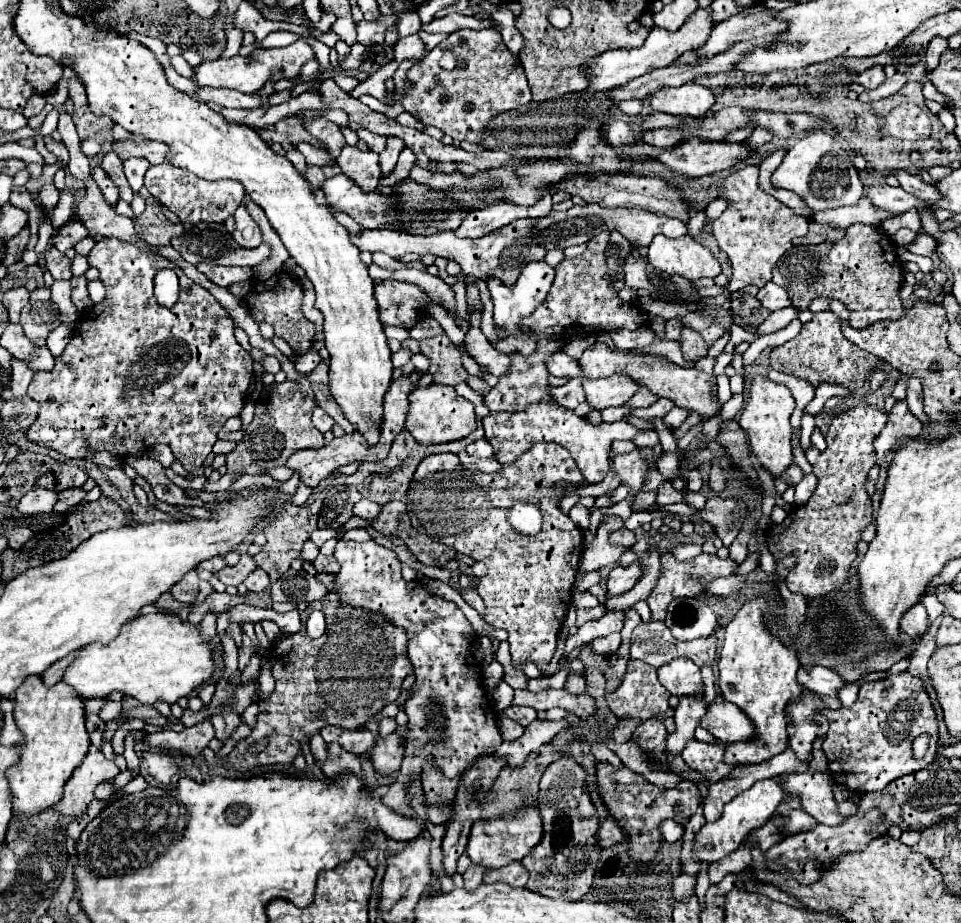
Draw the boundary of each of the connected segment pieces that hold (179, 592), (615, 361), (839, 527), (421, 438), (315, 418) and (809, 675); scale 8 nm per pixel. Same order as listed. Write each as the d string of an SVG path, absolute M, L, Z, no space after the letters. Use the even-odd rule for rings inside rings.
M192 570L190 574L186 574L180 582L176 582L172 586L172 596L180 602L192 604L198 598L198 590L200 590L198 586L200 586L200 578L198 578L196 570Z
M596 340L582 354L582 358L578 362L580 362L586 378L608 378L612 374L626 374L626 376L634 378L634 382L638 382L640 386L646 386L656 396L666 396L666 398L674 400L676 406L682 406L690 412L702 414L702 418L710 418L720 412L718 404L716 404L716 376L714 374L706 374L696 368L692 368L692 370L680 368L662 356L622 352L622 350L610 348L606 342L600 342L600 340Z
M876 404L856 406L848 412L842 412L840 416L836 416L832 420L830 430L826 434L828 448L824 450L824 454L820 454L814 446L806 452L806 458L814 468L812 472L818 476L818 486L816 486L812 498L804 506L798 506L794 512L790 512L782 524L770 524L766 530L766 544L776 562L780 562L782 558L786 558L790 554L796 556L796 564L792 566L792 570L786 576L786 584L788 584L790 592L798 592L808 598L822 596L822 594L828 594L828 592L840 588L844 584L844 580L848 578L850 566L854 564L854 560L858 556L856 544L860 542L860 534L872 522L872 500L866 492L866 476L868 476L868 470L876 464L876 454L874 454L872 442L884 428L886 418L888 418L888 414L882 406L876 406Z
M432 384L430 388L416 390L414 398L410 398L410 400L412 400L412 406L406 416L406 430L414 436L416 442L420 442L424 446L454 442L476 430L476 416L474 416L472 402L458 396L452 386Z
M314 408L314 412L312 412L312 422L314 422L314 426L320 430L320 432L328 432L332 426L334 426L334 420L322 410L322 408Z
M814 666L812 670L800 668L798 682L820 696L832 696L832 698L838 698L838 690L846 684L836 670L826 666Z

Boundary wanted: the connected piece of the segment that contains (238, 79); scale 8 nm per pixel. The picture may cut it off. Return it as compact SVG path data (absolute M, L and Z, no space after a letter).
M296 40L292 42L288 48L258 48L252 52L252 56L242 58L242 56L234 56L228 60L204 60L202 64L192 68L192 80L196 82L196 86L204 88L230 88L230 90L238 90L244 94L252 94L258 92L268 80L282 80L282 78L298 78L298 72L302 68L304 62L314 58L314 50L302 42Z

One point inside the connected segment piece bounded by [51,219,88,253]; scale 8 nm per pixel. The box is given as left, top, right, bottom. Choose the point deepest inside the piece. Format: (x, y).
(68, 235)

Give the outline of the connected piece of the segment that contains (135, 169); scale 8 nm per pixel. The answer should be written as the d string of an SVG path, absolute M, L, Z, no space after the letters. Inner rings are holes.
M124 160L124 172L126 172L126 178L132 186L134 192L138 192L142 188L142 182L144 182L144 174L148 170L150 162L148 160Z

